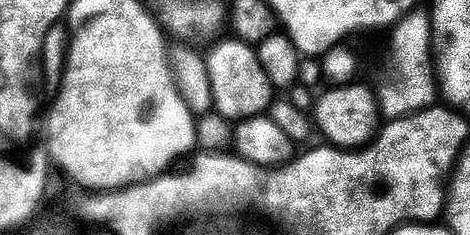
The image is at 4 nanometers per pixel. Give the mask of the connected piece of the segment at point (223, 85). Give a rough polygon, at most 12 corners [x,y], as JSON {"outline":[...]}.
{"outline":[[227,38],[206,56],[214,110],[254,119],[277,88],[258,50]]}

